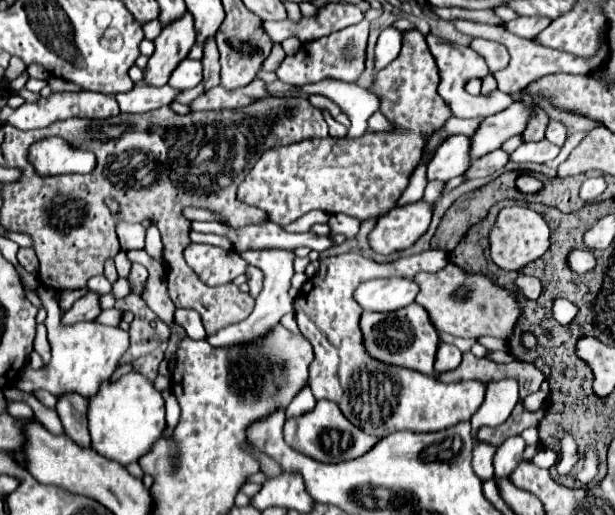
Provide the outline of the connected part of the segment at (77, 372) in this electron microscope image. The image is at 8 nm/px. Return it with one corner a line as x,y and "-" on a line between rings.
40,286
36,294
48,312
46,328
48,328
48,342
52,346
52,360
50,360
48,368
42,368
42,370
34,370
34,368
26,366
20,372
16,386
24,392
32,392
37,389
48,390
54,396
60,396
64,392
78,392
84,398
94,396
98,392
102,380
108,380
114,374
120,356
128,350
128,346
130,346
128,332
118,326
116,328
104,326
96,320
80,322
74,326
60,326
60,308
58,308
58,302
54,300
56,292
46,286

